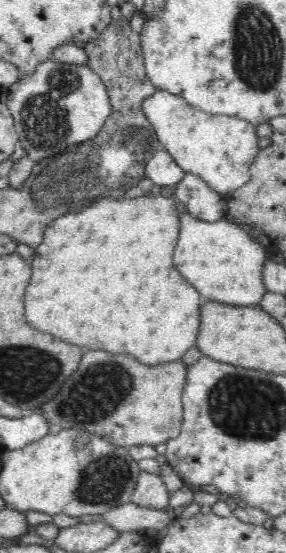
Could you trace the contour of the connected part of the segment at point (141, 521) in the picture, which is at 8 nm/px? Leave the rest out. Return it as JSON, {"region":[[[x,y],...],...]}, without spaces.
{"region":[[[132,502],[116,506],[98,518],[120,532],[138,531],[141,528],[154,529],[159,535],[171,524],[165,509],[141,508]]]}

